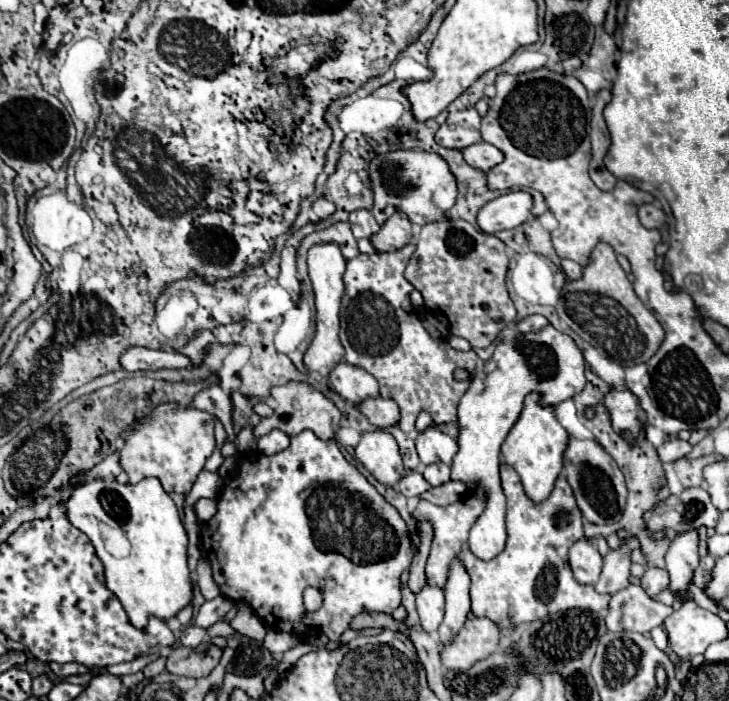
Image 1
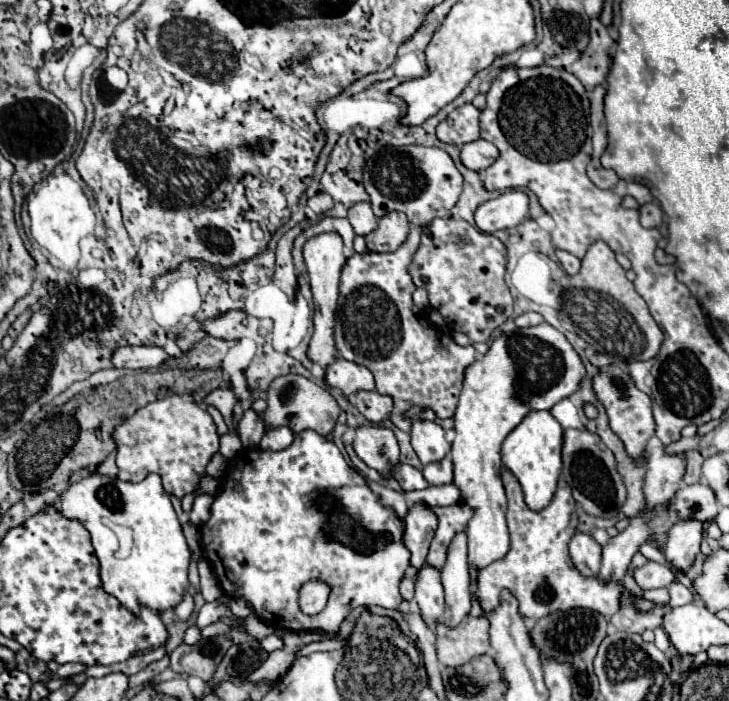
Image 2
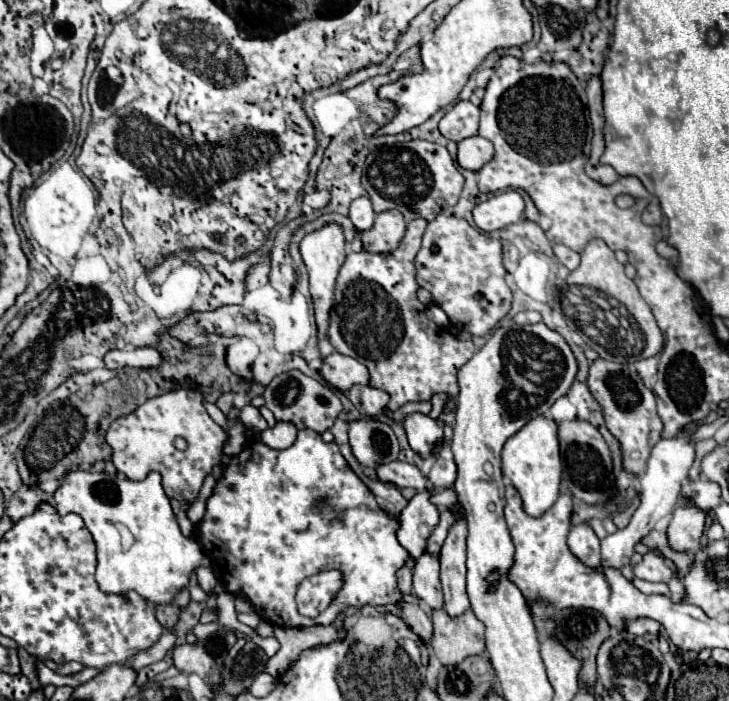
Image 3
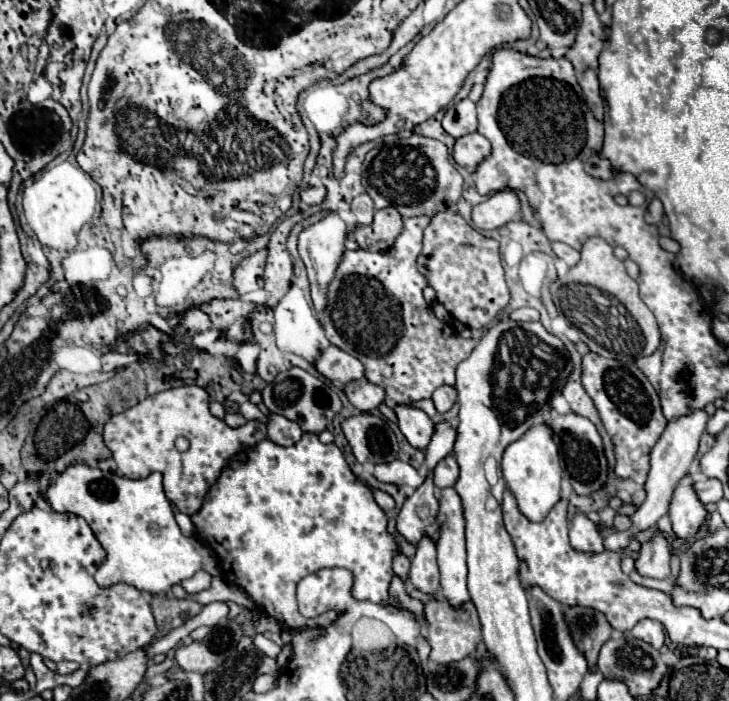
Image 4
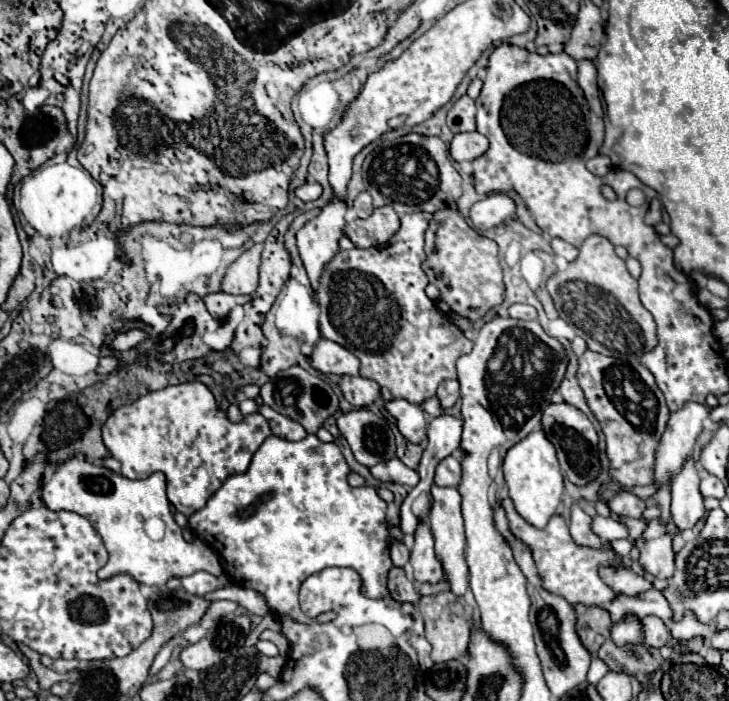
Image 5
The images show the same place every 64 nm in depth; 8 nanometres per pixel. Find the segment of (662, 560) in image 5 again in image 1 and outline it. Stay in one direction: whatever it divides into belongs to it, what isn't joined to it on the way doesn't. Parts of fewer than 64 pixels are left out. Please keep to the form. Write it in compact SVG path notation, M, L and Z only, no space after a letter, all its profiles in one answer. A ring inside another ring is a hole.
M646 568L640 586L646 590L646 594L650 598L656 598L662 590L668 588L668 572L660 570L660 568Z

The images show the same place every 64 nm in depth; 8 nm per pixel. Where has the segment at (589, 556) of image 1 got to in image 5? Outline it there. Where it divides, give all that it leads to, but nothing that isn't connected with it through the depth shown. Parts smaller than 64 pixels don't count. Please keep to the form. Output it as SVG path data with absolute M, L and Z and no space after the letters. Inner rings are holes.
M572 506L572 516L570 516L570 536L578 546L588 546L588 548L602 548L602 540L592 532L592 518L578 506Z

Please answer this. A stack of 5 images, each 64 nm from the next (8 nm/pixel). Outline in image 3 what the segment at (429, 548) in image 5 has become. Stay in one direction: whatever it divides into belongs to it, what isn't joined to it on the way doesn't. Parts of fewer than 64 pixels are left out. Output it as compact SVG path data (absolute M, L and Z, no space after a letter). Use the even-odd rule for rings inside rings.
M428 552L416 560L414 568L414 594L428 606L428 610L440 610L444 606L442 586L440 586L440 572L438 572L438 558L430 556Z

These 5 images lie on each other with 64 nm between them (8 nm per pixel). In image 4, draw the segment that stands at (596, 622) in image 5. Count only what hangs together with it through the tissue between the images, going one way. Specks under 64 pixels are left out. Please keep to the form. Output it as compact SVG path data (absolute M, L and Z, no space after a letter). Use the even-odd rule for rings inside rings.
M580 606L566 608L564 620L570 628L570 636L576 648L588 660L588 668L594 670L600 646L610 638L612 626L608 624L602 612L596 612L592 608L580 608Z

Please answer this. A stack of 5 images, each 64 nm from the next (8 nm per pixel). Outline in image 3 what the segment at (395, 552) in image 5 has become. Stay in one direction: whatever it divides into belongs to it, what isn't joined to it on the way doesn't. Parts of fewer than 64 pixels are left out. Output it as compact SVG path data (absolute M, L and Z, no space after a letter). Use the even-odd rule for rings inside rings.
M400 568L400 572L398 572L398 588L400 588L402 594L412 592L412 572L408 568Z

